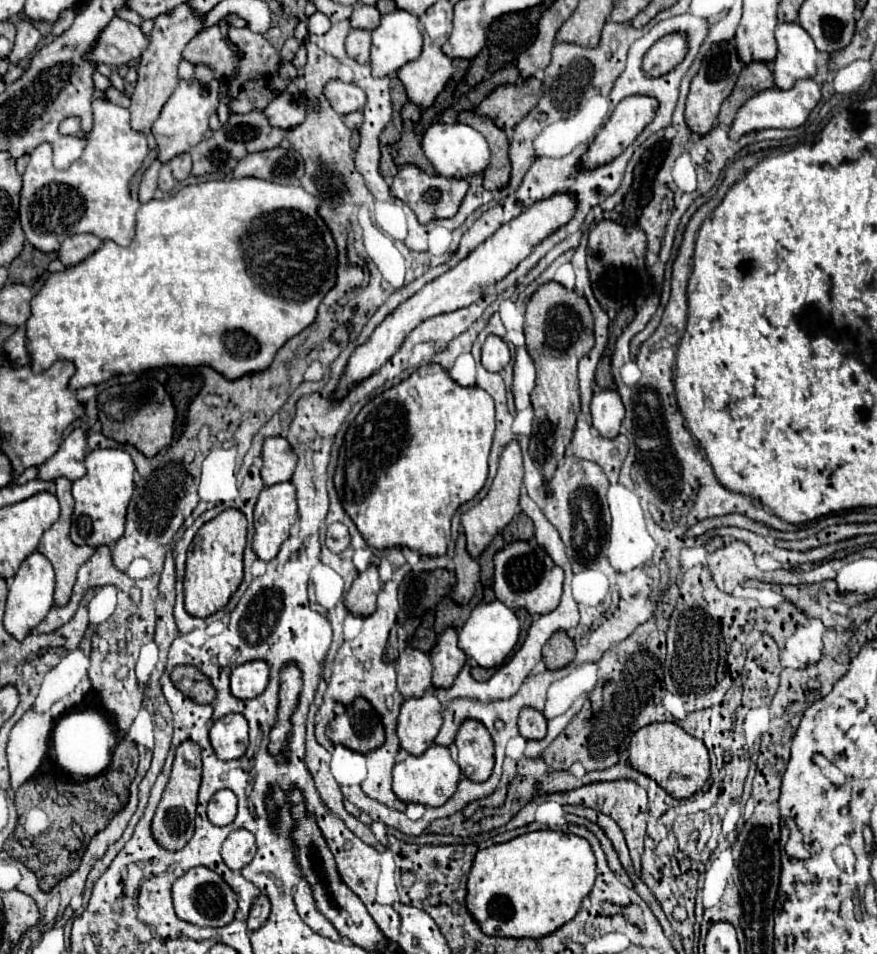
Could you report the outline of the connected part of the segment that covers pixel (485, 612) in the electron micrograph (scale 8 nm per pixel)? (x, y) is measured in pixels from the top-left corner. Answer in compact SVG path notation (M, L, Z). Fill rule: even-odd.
M494 600L494 602L484 602L484 604L478 604L468 622L462 626L460 630L460 638L458 638L458 646L466 652L466 656L474 658L480 666L484 668L494 668L494 666L500 666L508 654L514 650L514 646L518 644L518 634L520 634L520 622L516 618L516 614L504 606L500 600Z

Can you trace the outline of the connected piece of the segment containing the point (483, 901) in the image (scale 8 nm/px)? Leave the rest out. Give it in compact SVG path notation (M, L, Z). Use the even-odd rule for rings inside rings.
M556 830L526 832L474 856L466 906L488 936L542 938L576 916L594 878L596 856L588 840Z

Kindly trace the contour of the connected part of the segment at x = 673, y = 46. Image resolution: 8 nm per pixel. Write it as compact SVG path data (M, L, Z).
M668 34L654 42L642 60L642 70L652 78L668 74L686 56L686 38L682 34Z

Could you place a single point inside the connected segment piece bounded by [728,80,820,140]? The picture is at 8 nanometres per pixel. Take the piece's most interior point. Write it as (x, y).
(774, 108)

